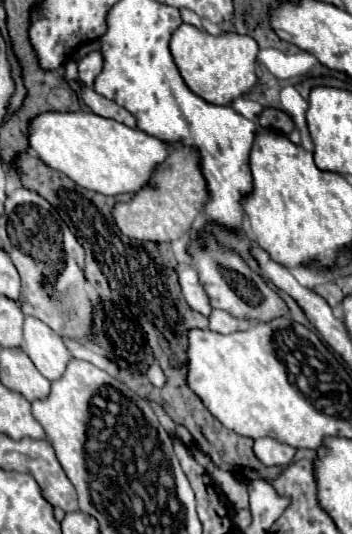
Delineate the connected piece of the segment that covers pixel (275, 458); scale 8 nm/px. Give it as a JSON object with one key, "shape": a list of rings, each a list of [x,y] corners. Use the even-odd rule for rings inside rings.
{"shape":[[[263,437],[263,439],[257,439],[255,441],[255,447],[253,447],[257,459],[267,465],[267,467],[283,467],[283,465],[289,465],[293,461],[293,455],[295,455],[295,449],[285,445],[285,443],[279,443],[275,439],[269,439],[269,437]]]}

